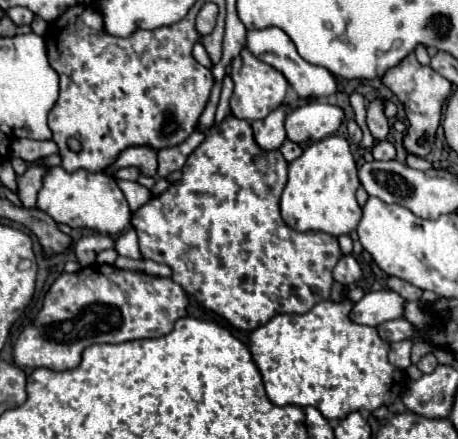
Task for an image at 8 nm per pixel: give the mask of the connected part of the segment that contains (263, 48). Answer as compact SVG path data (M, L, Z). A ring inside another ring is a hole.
M265 28L265 30L251 30L247 32L247 50L259 58L261 62L277 68L287 82L291 84L291 88L297 92L297 96L315 96L315 98L327 98L331 94L335 94L337 84L331 72L327 72L327 68L321 66L313 66L309 62L305 62L299 54L295 44L291 42L291 38L279 30L279 28Z

